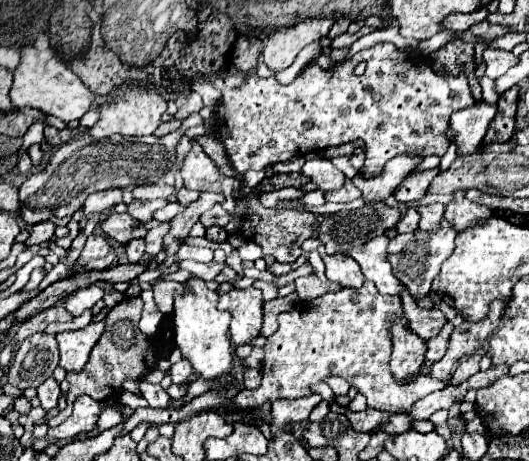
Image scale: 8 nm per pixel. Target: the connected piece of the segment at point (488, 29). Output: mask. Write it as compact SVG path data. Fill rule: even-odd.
M486 20L475 27L471 27L471 33L478 37L481 41L475 44L475 64L476 67L483 59L483 52L489 47L491 41L507 34L507 27L501 27L498 24L488 23Z

